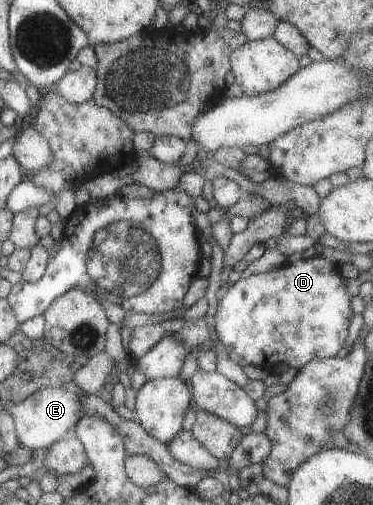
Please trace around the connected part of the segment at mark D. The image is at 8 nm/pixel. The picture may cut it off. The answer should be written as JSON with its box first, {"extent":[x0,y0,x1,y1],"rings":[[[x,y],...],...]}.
{"extent":[214,254,354,373],"rings":[[[318,254],[296,262],[286,261],[268,272],[237,279],[221,300],[217,300],[214,314],[217,340],[225,346],[228,357],[234,363],[239,366],[261,366],[268,373],[281,362],[297,369],[312,358],[333,357],[337,350],[345,346],[343,342],[347,327],[354,315],[349,305],[350,296],[345,291],[345,281],[340,273],[340,265],[328,262]]]}

